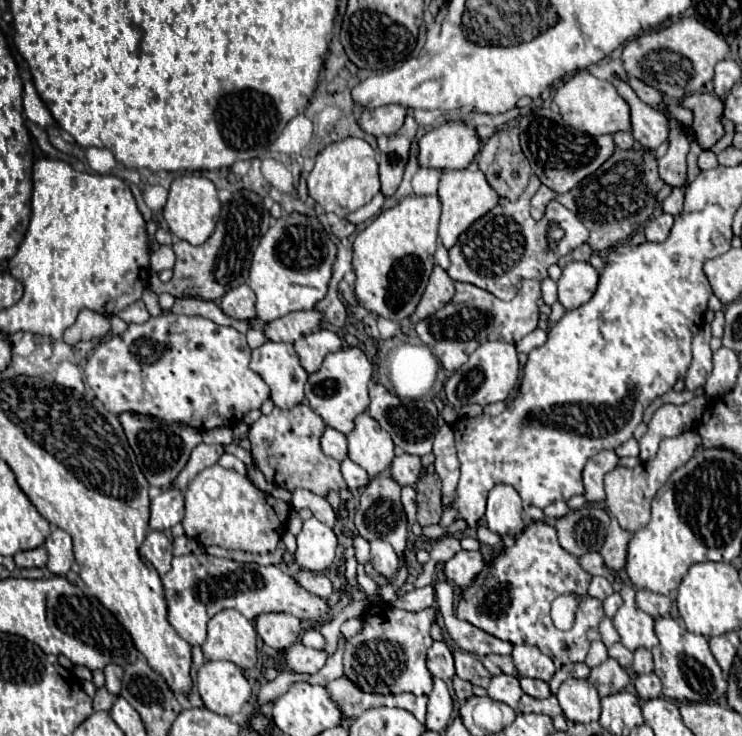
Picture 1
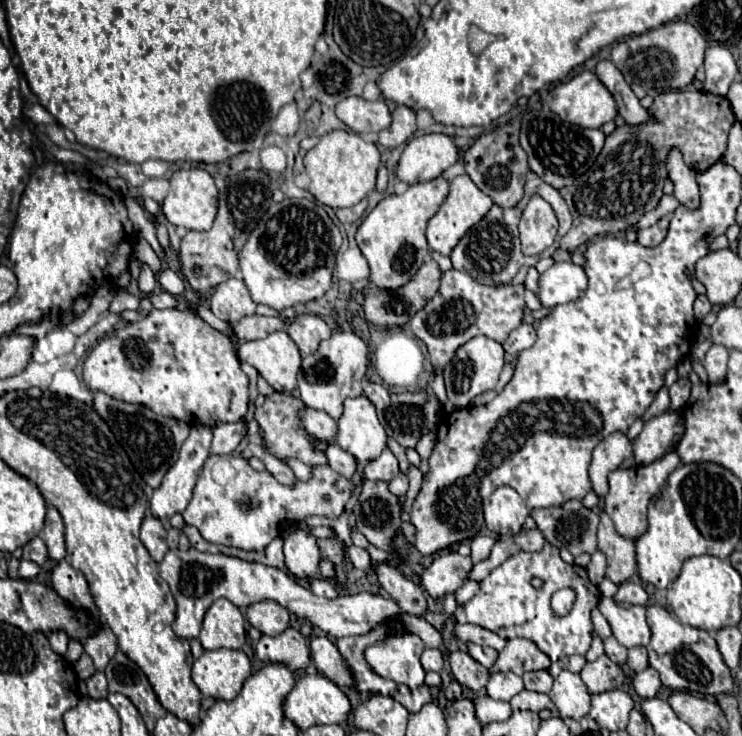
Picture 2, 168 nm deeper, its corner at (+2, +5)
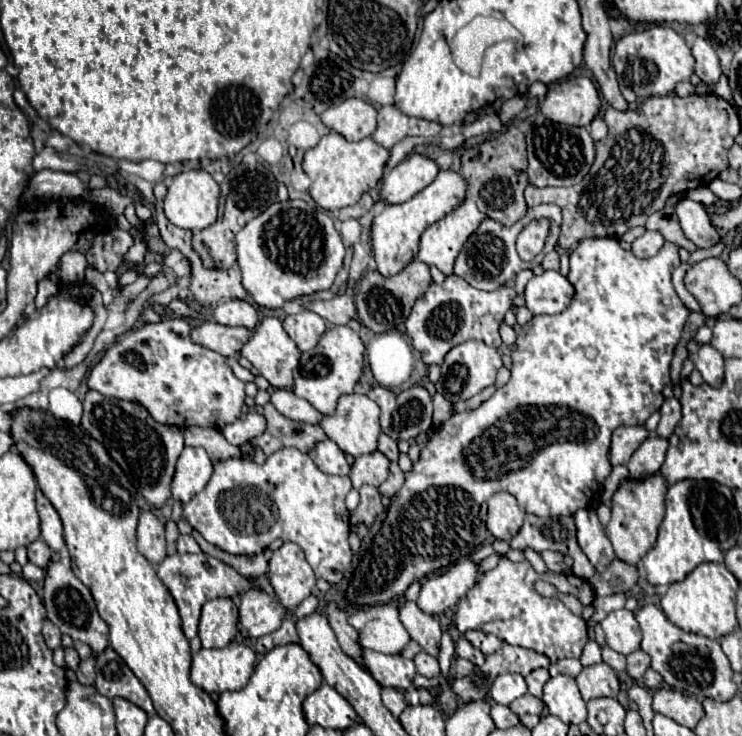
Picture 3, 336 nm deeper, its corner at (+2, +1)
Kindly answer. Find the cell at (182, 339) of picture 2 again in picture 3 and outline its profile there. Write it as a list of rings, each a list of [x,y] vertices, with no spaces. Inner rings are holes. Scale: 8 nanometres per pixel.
[[[171,318],[171,320],[159,322],[159,324],[143,324],[141,328],[137,328],[137,330],[133,330],[133,332],[125,334],[125,338],[119,340],[117,344],[113,344],[113,348],[109,348],[109,350],[105,352],[105,356],[91,368],[89,380],[87,380],[89,388],[101,392],[103,396],[115,396],[115,398],[121,398],[121,400],[137,402],[137,404],[141,404],[141,406],[145,406],[145,408],[149,410],[149,414],[153,416],[155,422],[161,422],[161,424],[173,424],[173,426],[179,426],[179,428],[181,428],[181,426],[183,426],[183,428],[187,428],[187,426],[207,426],[207,428],[217,428],[217,430],[221,430],[225,424],[235,422],[235,420],[239,418],[241,410],[243,410],[243,404],[245,404],[245,382],[241,382],[239,378],[235,378],[235,374],[231,372],[231,368],[227,366],[227,362],[225,362],[223,356],[219,356],[217,352],[211,352],[211,350],[207,350],[207,348],[199,348],[199,344],[191,344],[189,332],[191,332],[191,326],[187,324],[185,318]]]

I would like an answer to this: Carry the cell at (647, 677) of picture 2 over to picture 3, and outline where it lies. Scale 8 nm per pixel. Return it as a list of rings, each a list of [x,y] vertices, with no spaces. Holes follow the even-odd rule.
[[[649,668],[649,670],[645,672],[645,676],[643,676],[643,684],[645,684],[647,688],[655,690],[655,688],[659,688],[659,686],[663,684],[663,676],[661,676],[659,672],[655,672],[653,668]]]

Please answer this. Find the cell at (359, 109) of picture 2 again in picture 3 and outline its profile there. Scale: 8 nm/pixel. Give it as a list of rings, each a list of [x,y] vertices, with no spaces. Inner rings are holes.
[[[343,100],[321,114],[321,122],[349,142],[359,142],[375,132],[375,108],[367,100]]]

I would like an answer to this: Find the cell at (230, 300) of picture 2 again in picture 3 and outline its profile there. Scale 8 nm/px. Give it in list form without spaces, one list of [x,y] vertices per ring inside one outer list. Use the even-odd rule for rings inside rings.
[[[231,298],[225,302],[219,302],[213,308],[213,318],[223,324],[223,326],[243,326],[243,328],[255,328],[255,324],[259,322],[257,318],[257,310],[239,298]]]

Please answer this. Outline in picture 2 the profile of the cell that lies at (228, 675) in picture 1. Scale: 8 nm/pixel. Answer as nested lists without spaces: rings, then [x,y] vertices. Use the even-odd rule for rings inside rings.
[[[211,650],[203,652],[199,660],[193,662],[193,682],[203,696],[215,700],[233,700],[243,682],[251,676],[251,664],[241,650]]]

